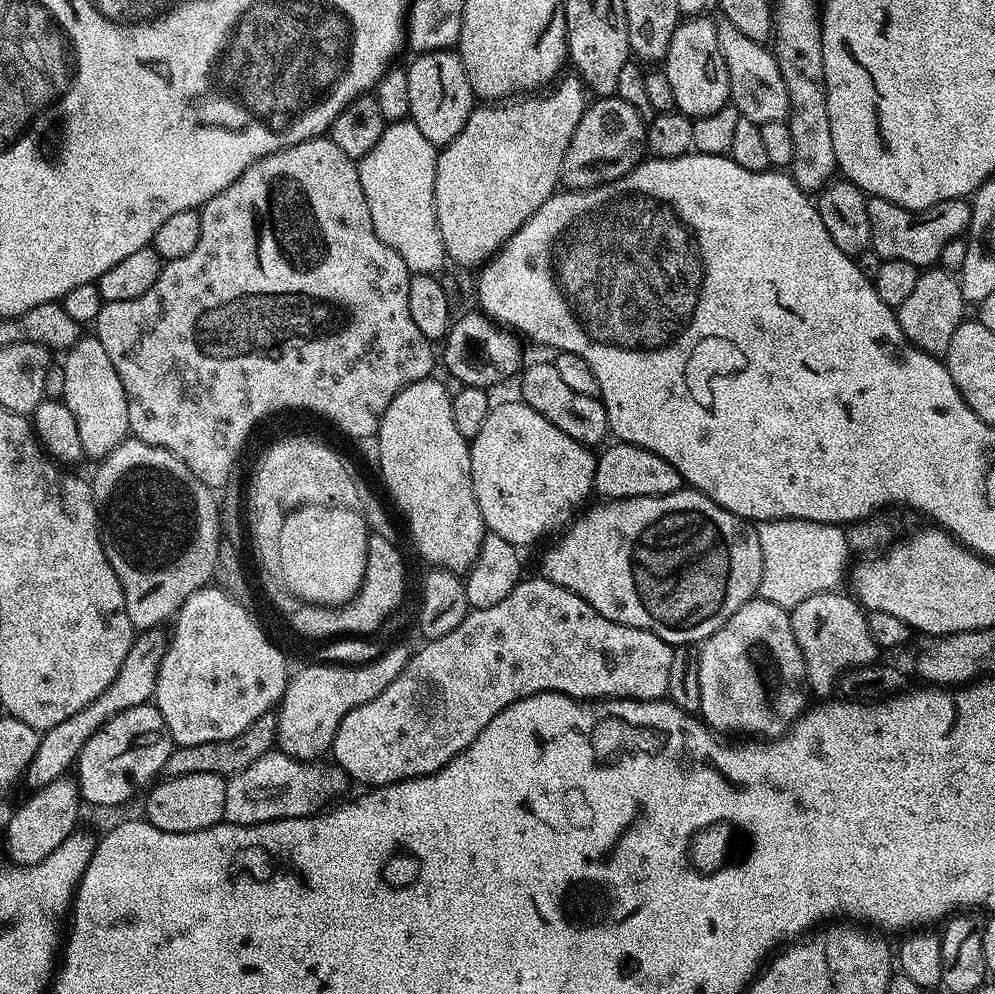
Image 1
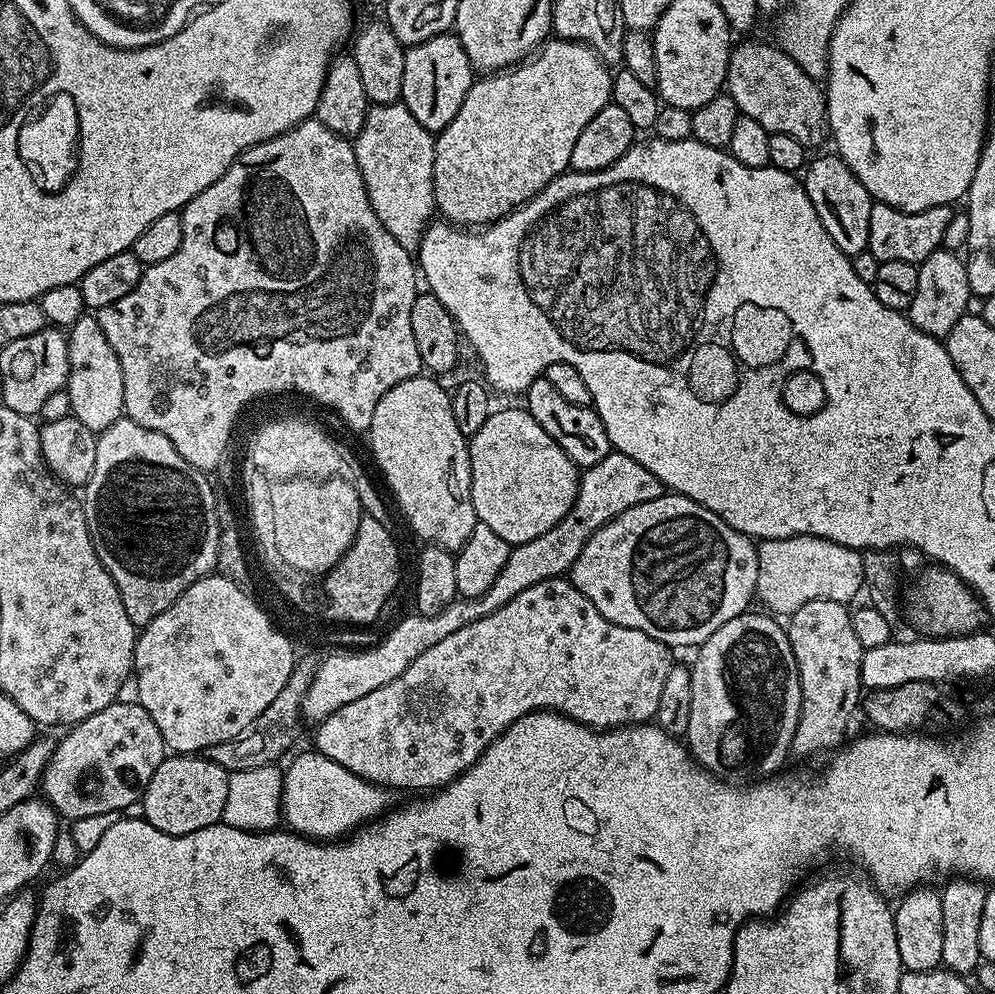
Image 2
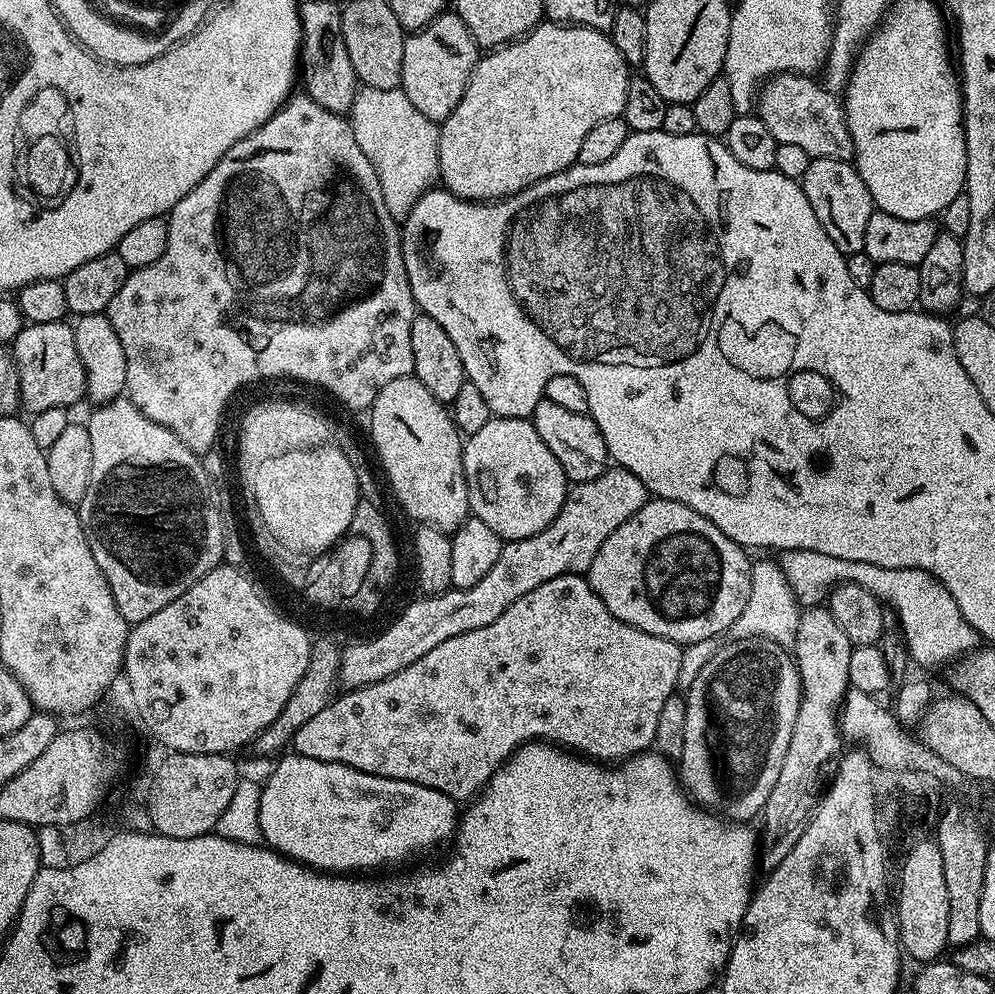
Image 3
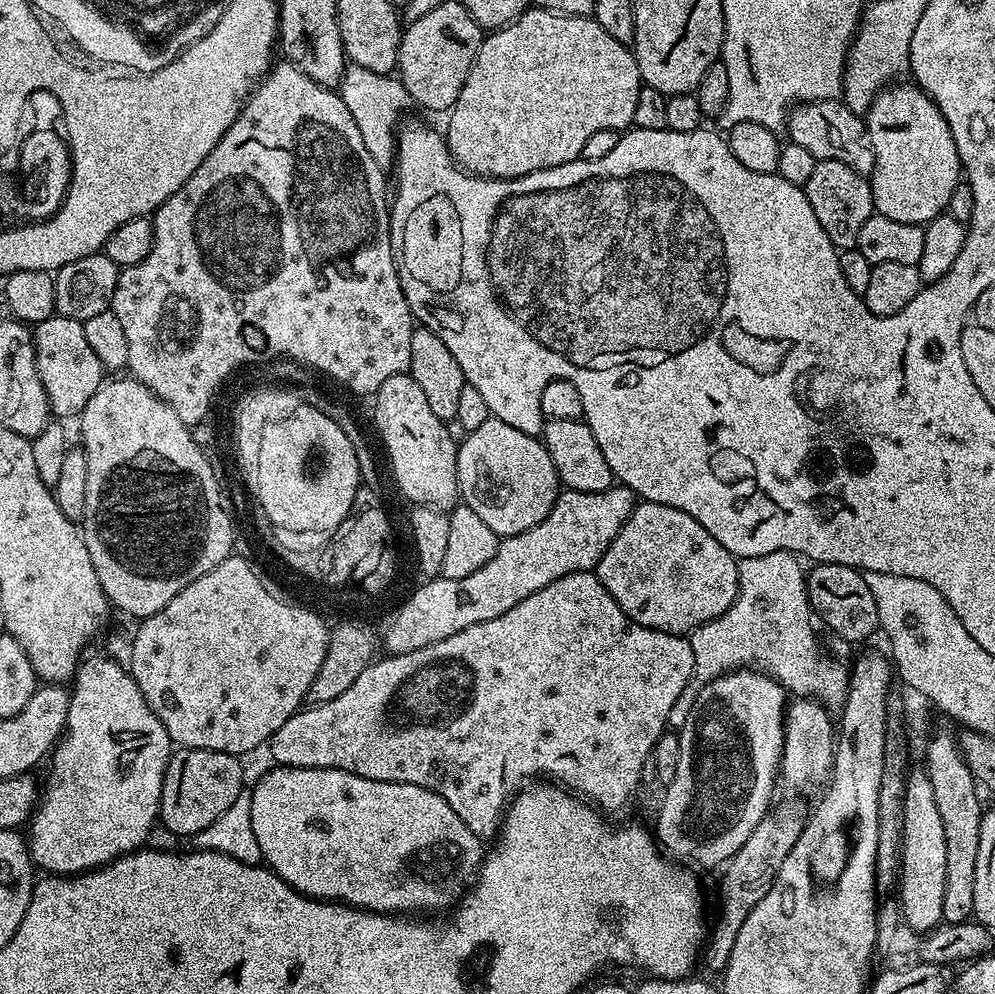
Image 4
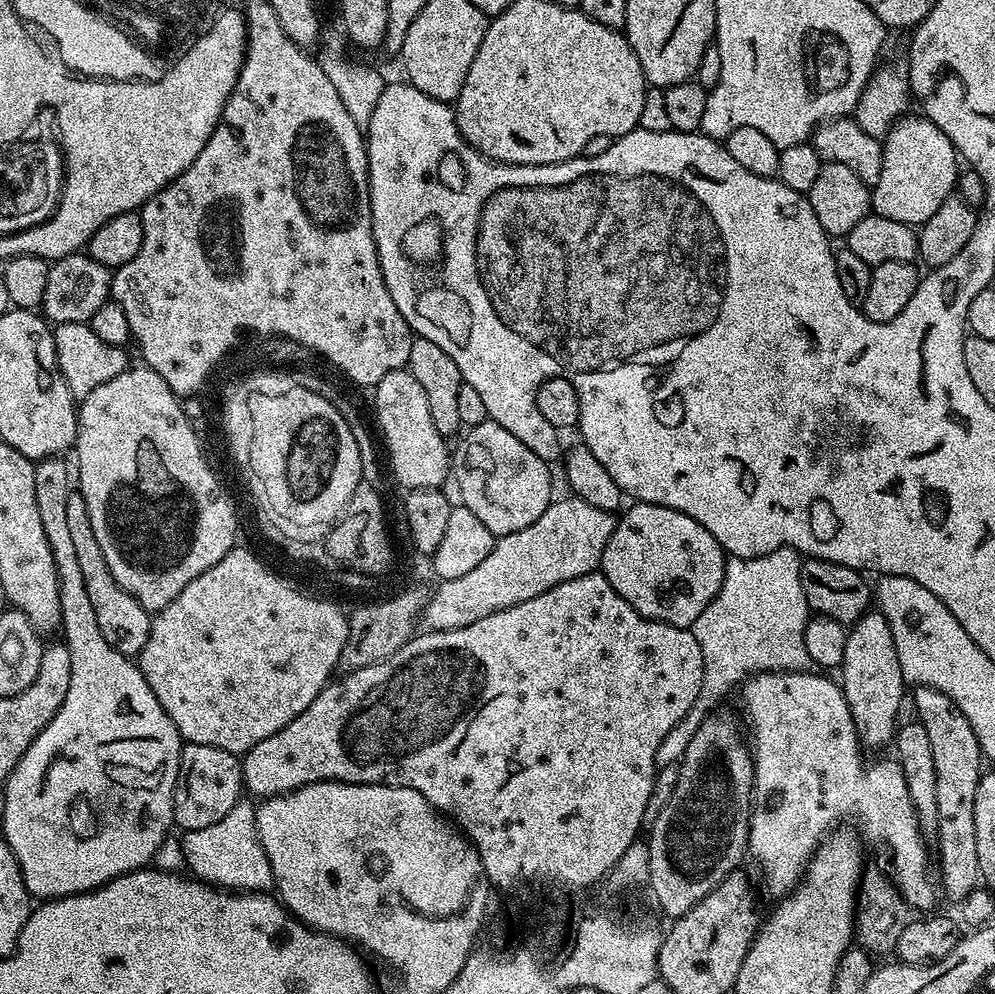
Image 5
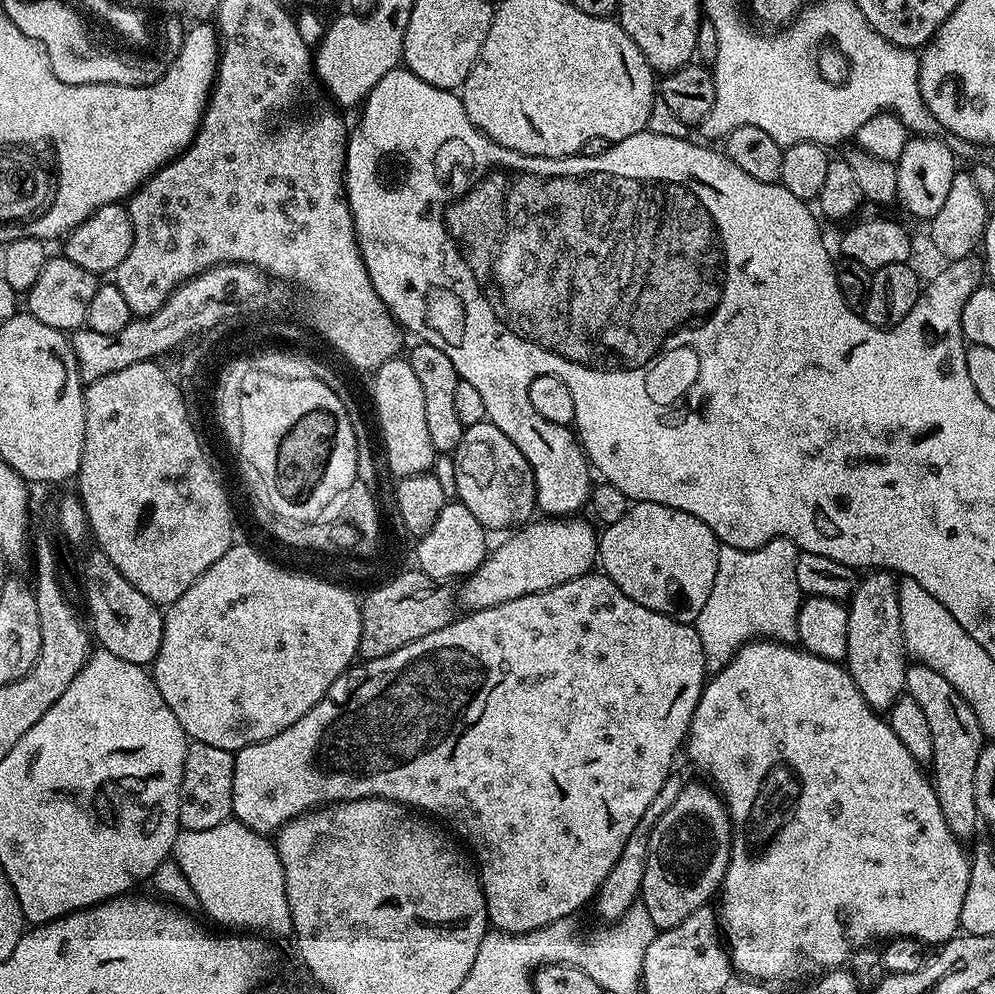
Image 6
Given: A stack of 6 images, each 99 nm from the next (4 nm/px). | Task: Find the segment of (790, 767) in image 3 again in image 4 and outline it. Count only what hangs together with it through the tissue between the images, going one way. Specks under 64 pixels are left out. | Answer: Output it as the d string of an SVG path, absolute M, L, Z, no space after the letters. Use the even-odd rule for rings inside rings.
M773 807L764 815L762 822L742 842L742 850L734 854L723 869L724 877L720 880L720 913L716 916L716 925L711 925L706 936L706 947L702 952L703 963L708 963L716 971L716 974L723 973L724 967L728 965L730 950L734 950L734 938L738 938L738 930L742 930L742 922L746 922L746 914L762 902L766 890L774 882L778 870L782 870L782 862L786 862L786 854L794 850L794 842L804 829L806 812L800 808L779 808Z

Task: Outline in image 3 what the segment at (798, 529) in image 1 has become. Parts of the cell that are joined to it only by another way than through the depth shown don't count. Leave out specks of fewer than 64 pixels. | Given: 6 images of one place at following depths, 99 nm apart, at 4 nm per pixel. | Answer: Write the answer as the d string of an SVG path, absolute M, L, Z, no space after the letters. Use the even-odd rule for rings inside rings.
M797 548L785 551L781 556L784 557L779 557L780 569L786 574L792 587L792 593L801 605L819 605L837 584L854 583L862 586L862 590L870 590L870 594L874 594L877 600L896 613L896 621L900 623L900 629L904 631L904 647L907 648L912 661L925 670L940 668L943 664L950 663L951 660L959 661L977 647L978 637L974 626L970 626L970 622L966 622L966 618L962 614L962 610L958 610L958 602L954 602L950 590L946 590L946 586L926 570L870 566L870 562L850 562L846 558L830 558L830 554L818 554L814 550L798 550Z

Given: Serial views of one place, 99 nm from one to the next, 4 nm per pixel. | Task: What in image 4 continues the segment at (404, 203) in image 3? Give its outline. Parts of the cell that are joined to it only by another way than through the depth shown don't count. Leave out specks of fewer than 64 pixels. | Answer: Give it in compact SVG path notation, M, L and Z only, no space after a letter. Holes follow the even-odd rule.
M349 63L344 69L338 91L350 114L354 114L354 122L358 122L358 130L362 134L362 142L366 142L366 150L370 150L370 158L374 158L380 168L391 169L396 158L400 115L404 107L410 104L404 83L395 75L374 74L374 70L365 70L363 66Z

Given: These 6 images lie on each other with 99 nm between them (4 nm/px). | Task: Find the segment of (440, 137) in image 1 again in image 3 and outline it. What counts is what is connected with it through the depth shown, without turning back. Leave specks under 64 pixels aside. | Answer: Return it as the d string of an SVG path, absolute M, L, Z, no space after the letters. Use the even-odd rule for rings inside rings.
M445 10L405 39L400 87L426 118L442 122L452 113L454 106L462 102L462 94L470 82L477 59L478 45L470 30L466 30L466 22L462 22L455 11Z

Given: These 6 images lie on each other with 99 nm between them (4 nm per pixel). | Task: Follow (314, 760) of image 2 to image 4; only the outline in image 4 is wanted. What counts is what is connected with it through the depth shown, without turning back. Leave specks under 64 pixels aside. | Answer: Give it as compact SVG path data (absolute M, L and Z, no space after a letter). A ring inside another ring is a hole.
M272 766L272 769L250 788L252 797L250 798L250 826L254 826L254 838L258 838L258 850L260 851L263 863L271 868L273 872L278 874L278 878L282 878L293 890L301 892L304 896L308 896L312 900L330 900L341 904L348 904L352 908L363 908L366 912L382 912L385 914L436 914L439 908L451 909L459 904L461 896L468 891L473 883L474 877L477 875L478 869L486 855L486 848L481 837L474 834L474 830L470 830L470 826L466 826L466 822L462 822L462 818L458 818L458 814L454 814L454 810L450 807L450 802L446 802L446 798L442 798L438 794L434 794L430 790L426 790L422 786L414 786L413 784L399 784L398 782L382 782L381 780L371 780L370 778L362 778L353 772L346 770L338 770L337 768L286 768L283 766Z

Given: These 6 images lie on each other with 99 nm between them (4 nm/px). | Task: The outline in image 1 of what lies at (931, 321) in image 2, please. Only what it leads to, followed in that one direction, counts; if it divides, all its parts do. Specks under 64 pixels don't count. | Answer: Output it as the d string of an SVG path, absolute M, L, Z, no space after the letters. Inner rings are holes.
M929 266L921 271L910 298L906 298L906 302L902 302L894 312L901 337L911 347L921 348L923 352L938 357L943 357L947 352L954 330L958 330L961 320L966 316L964 292L959 283L961 281L953 273L939 266Z

